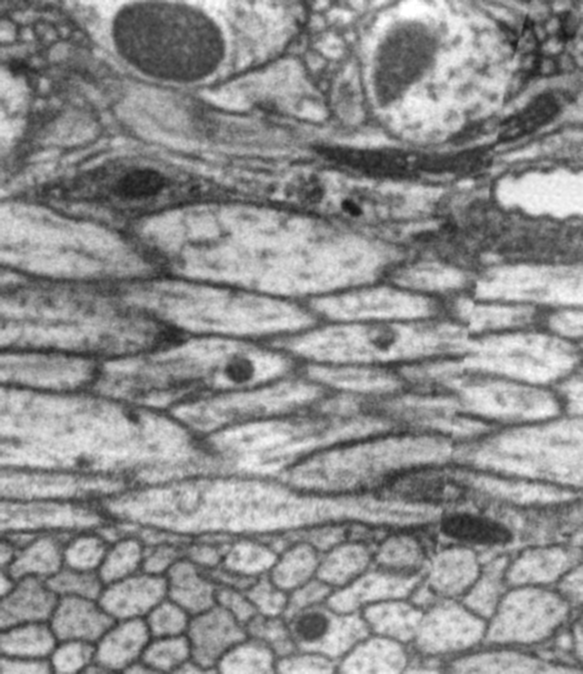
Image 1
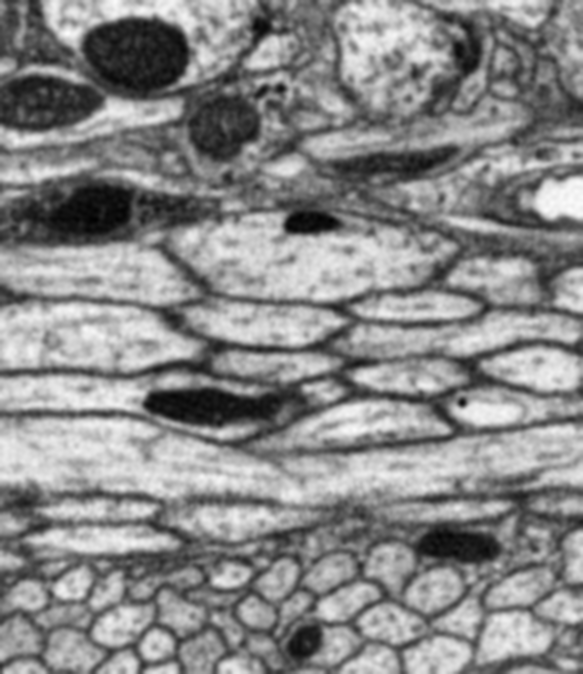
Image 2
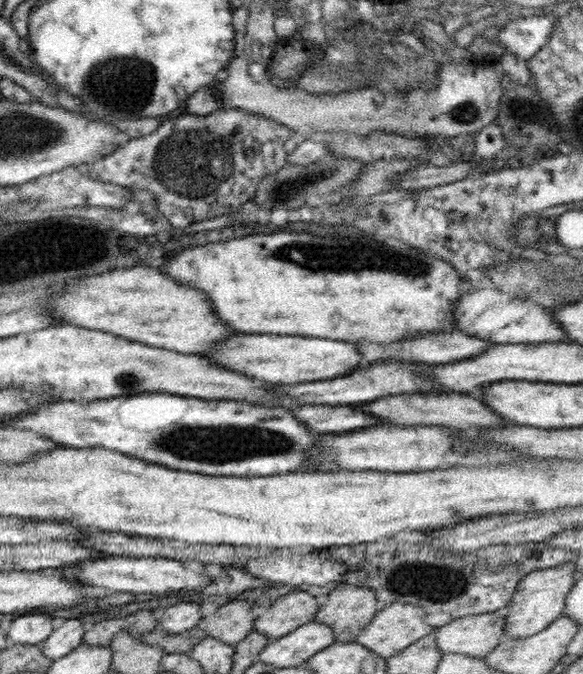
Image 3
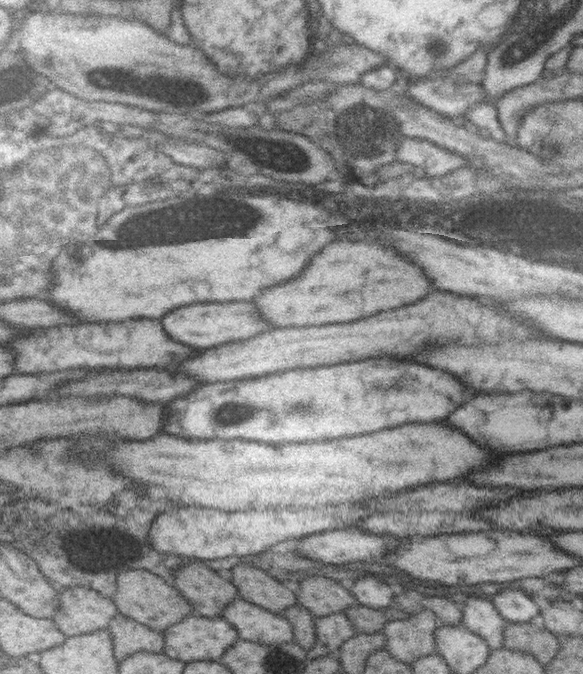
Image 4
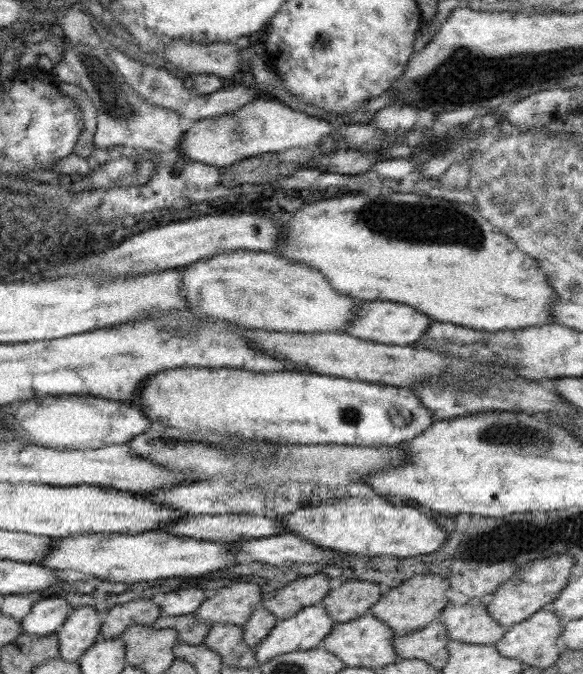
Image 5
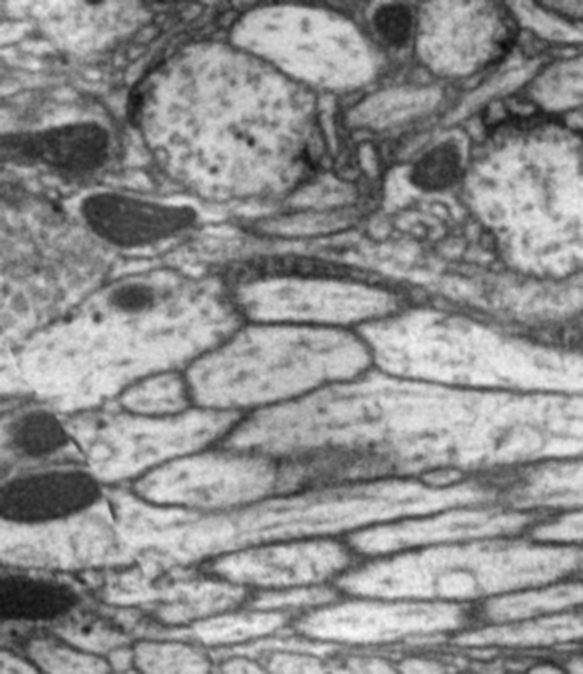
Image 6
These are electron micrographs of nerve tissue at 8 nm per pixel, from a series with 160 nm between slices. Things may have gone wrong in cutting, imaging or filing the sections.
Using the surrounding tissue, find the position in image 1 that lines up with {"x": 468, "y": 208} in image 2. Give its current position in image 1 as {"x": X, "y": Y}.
{"x": 503, "y": 194}

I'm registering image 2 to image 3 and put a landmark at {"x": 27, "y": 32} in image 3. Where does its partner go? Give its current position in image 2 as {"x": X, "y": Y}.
{"x": 57, "y": 0}

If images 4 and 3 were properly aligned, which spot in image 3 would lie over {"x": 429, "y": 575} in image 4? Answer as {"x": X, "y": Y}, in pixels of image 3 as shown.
{"x": 108, "y": 608}

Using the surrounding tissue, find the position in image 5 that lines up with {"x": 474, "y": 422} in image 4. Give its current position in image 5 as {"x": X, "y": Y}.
{"x": 96, "y": 422}

